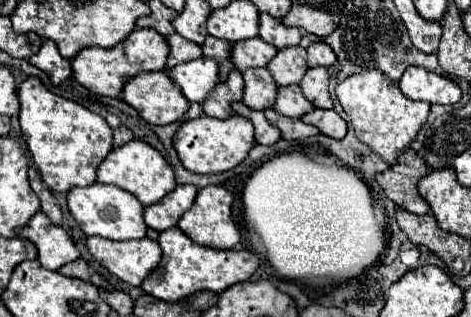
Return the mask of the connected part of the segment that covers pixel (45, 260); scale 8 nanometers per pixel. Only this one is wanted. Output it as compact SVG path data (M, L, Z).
M37 212L27 226L19 230L19 238L31 240L37 246L39 262L47 270L59 270L79 258L79 250L71 242L69 234L61 226L55 226L43 212Z

